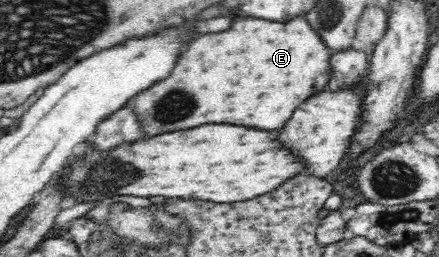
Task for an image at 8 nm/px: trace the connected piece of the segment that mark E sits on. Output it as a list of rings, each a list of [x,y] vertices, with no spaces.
[[[246,17],[234,21],[230,31],[198,37],[183,51],[165,80],[133,97],[145,137],[206,123],[282,129],[296,107],[325,89],[329,79],[330,53],[302,17],[288,23]]]

